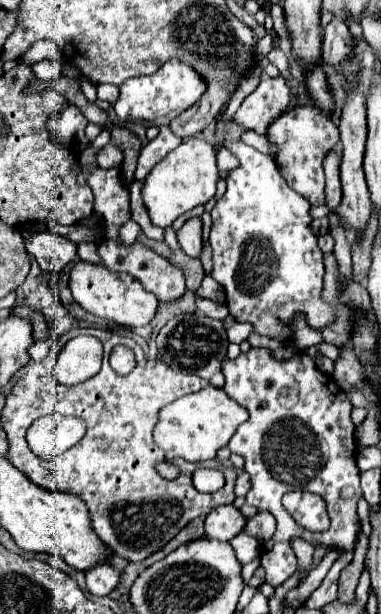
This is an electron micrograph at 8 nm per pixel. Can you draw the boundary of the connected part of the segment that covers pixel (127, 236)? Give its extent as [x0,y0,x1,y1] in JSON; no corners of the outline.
[119,220,143,245]

